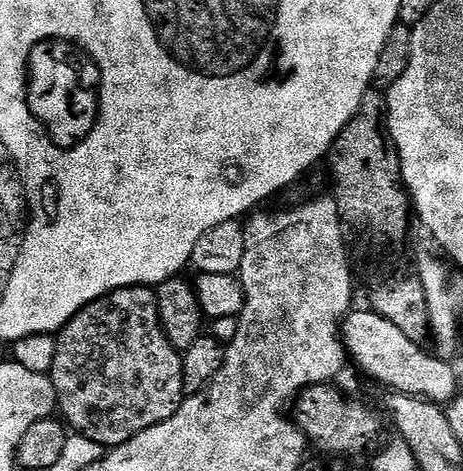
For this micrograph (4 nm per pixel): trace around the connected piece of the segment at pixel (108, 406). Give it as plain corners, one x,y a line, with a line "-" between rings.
124,287
108,291
71,317
69,324
56,336
56,342
51,378
60,418
83,438
98,443
101,449
123,445
131,441
131,437
143,433
143,429
167,421
187,398
183,389
182,352
175,350
171,341
167,341
167,333
163,333
154,288

